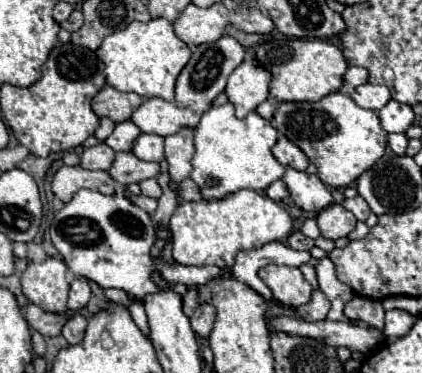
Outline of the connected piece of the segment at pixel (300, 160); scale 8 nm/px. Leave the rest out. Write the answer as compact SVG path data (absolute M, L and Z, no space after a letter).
M281 137L275 145L273 145L273 157L283 165L283 167L293 167L297 171L305 171L309 161L305 157L305 153L293 145L287 137Z

